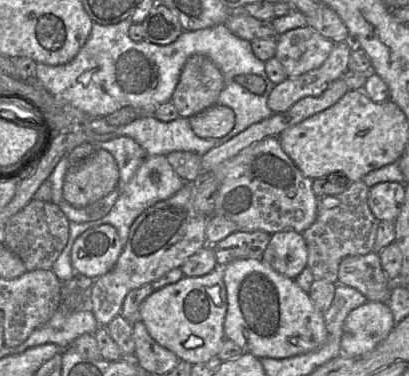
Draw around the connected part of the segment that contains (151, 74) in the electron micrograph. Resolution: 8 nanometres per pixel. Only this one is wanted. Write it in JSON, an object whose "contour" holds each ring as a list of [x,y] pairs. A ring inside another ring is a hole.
{"contour":[[[131,17],[112,25],[92,23],[89,37],[73,60],[57,66],[37,63],[35,78],[52,95],[65,100],[87,114],[88,117],[105,118],[126,106],[133,107],[137,111],[138,117],[154,115],[159,105],[171,100],[188,58],[198,54],[211,59],[223,76],[225,85],[218,97],[217,104],[228,106],[235,113],[235,125],[227,135],[219,139],[219,145],[226,143],[251,125],[259,123],[274,114],[268,107],[267,101],[275,84],[271,82],[265,72],[265,62],[254,55],[251,42],[234,35],[225,24],[196,31],[183,31],[176,41],[168,45],[157,45],[144,39],[140,42],[134,42],[129,37],[129,29],[132,24]],[[246,75],[262,77],[266,85],[265,91],[262,94],[254,94],[236,81],[236,77]]]}

